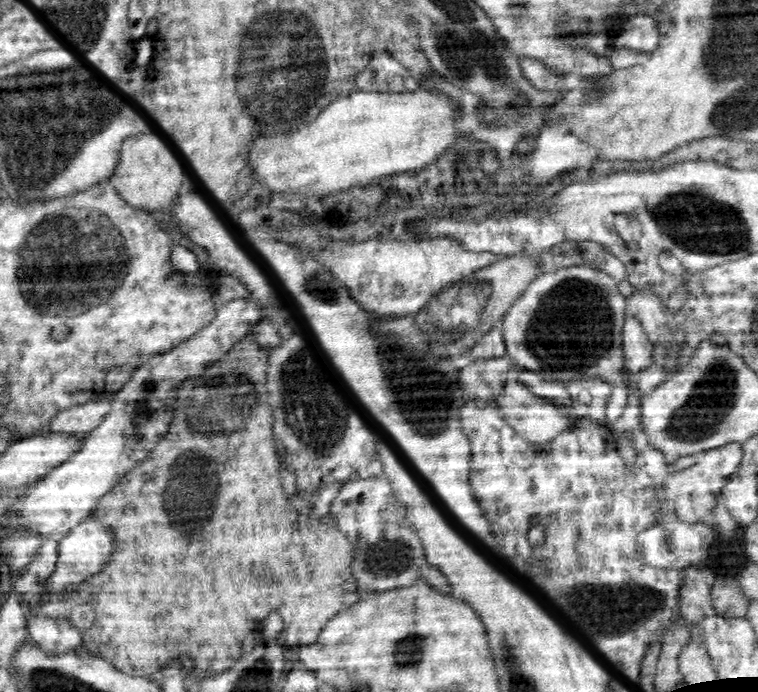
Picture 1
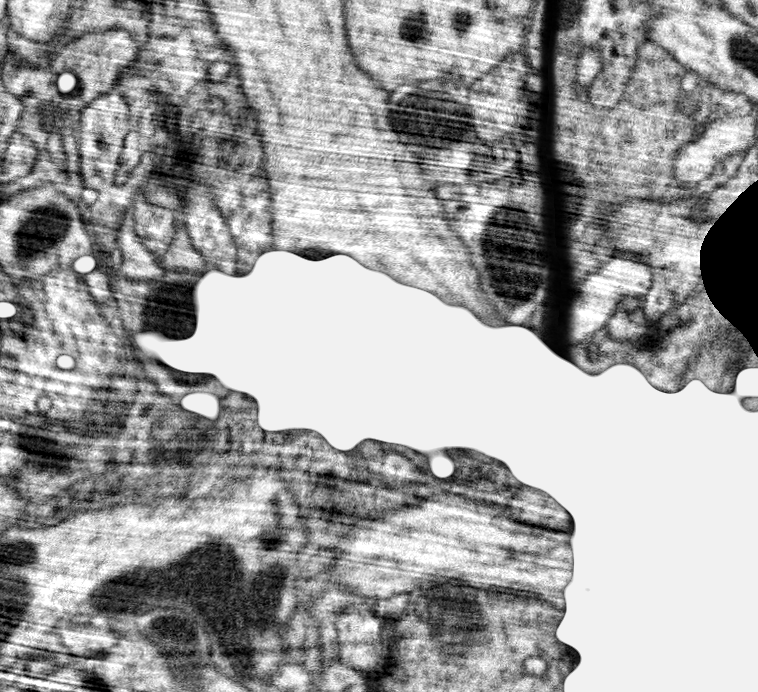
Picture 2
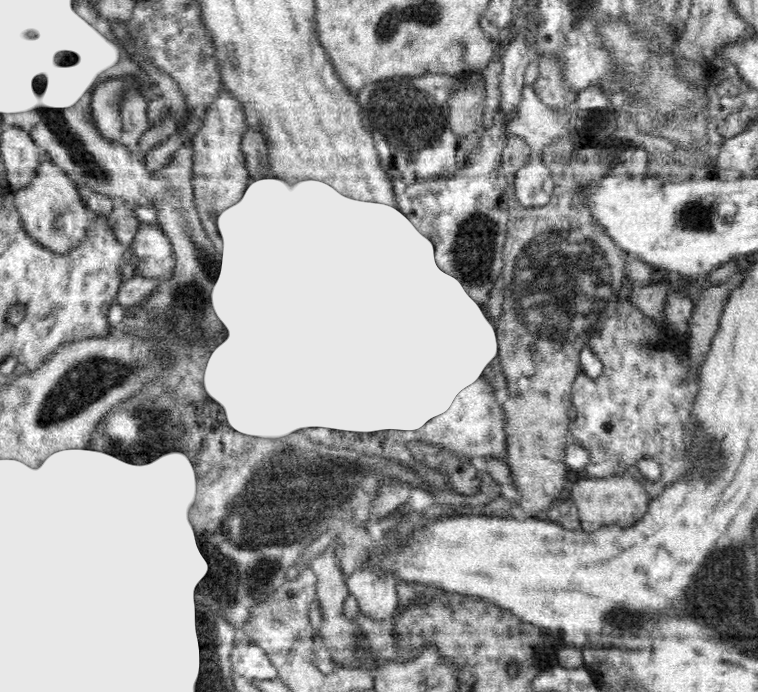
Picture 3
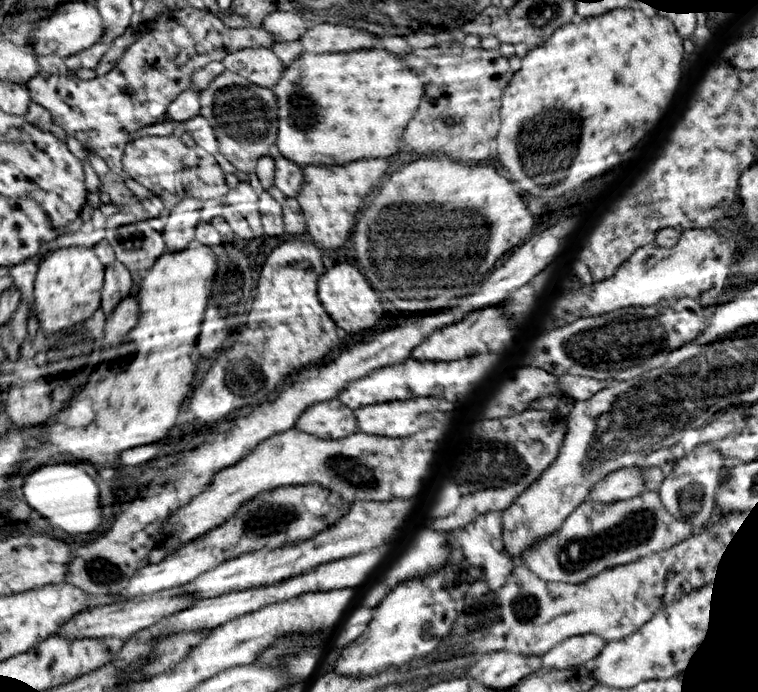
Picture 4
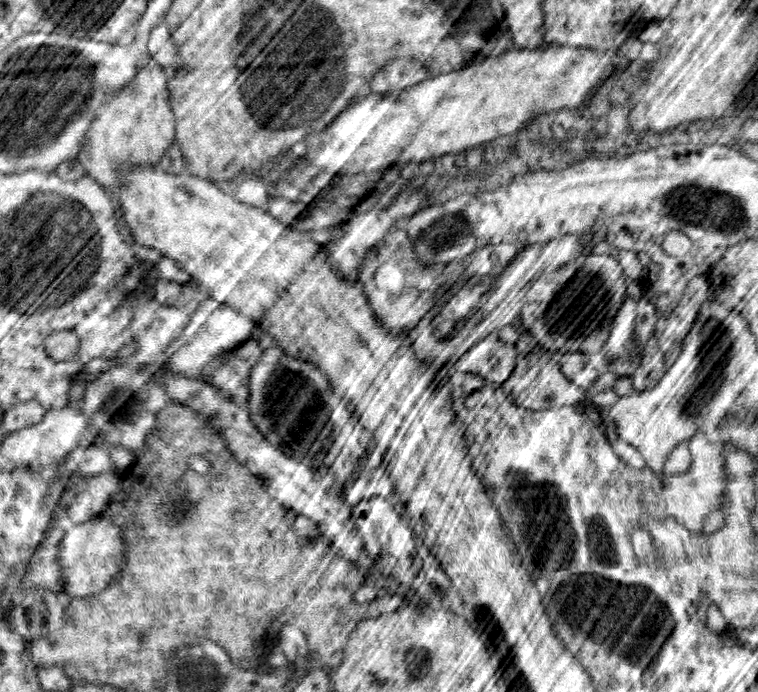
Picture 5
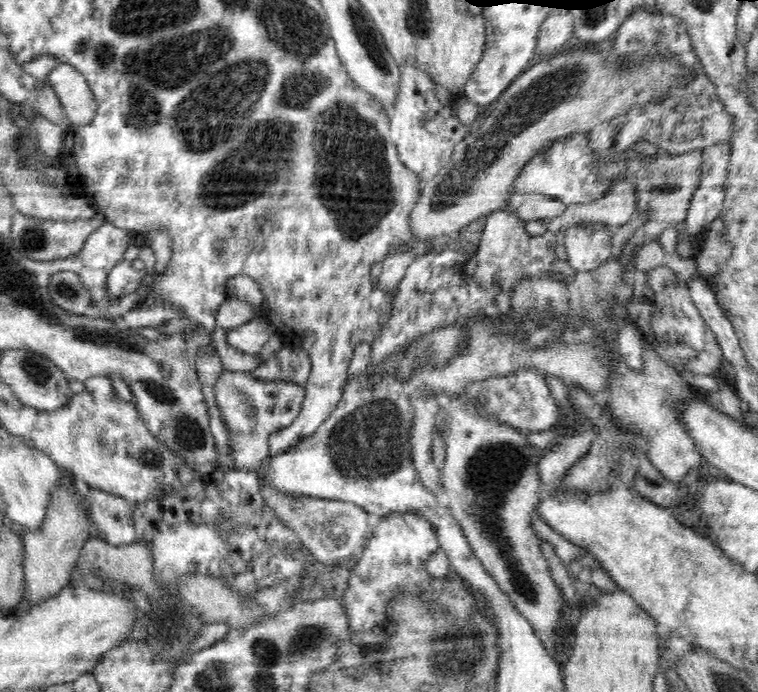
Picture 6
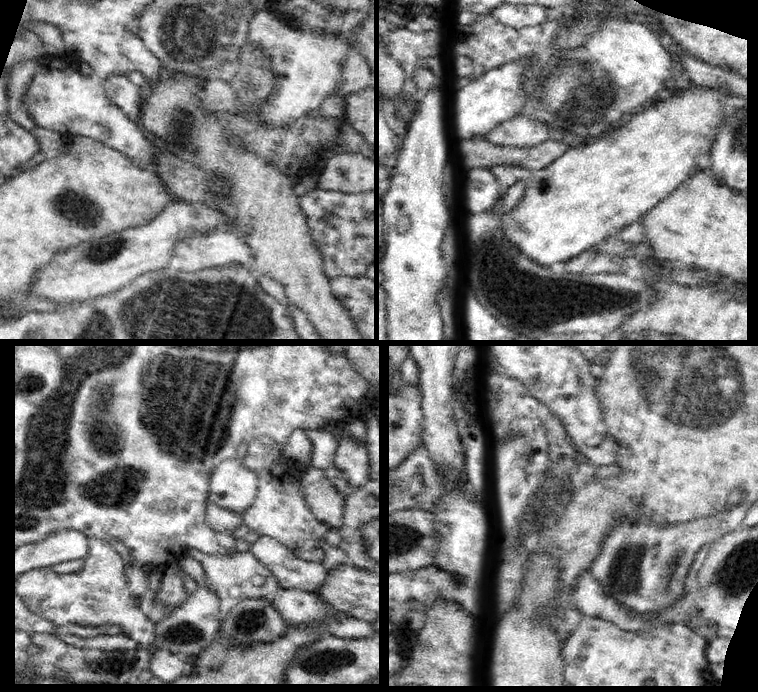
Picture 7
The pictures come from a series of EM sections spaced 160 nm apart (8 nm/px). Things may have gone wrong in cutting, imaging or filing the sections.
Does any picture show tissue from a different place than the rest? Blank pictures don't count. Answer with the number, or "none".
4

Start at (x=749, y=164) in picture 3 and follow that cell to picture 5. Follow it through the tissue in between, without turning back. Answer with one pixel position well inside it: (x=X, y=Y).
(x=89, y=558)

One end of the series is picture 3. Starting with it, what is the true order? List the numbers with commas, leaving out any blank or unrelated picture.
3, 2, 1, 5, 7, 6

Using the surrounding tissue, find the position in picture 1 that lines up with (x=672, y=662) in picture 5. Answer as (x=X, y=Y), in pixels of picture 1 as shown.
(x=671, y=643)

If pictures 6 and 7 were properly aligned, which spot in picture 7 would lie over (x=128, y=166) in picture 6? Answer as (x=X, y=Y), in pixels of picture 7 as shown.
(x=150, y=522)

